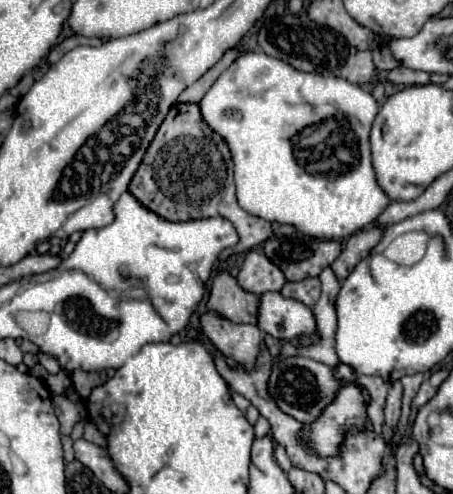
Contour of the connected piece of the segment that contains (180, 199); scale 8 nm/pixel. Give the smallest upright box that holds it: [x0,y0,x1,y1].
[130,104,272,252]

